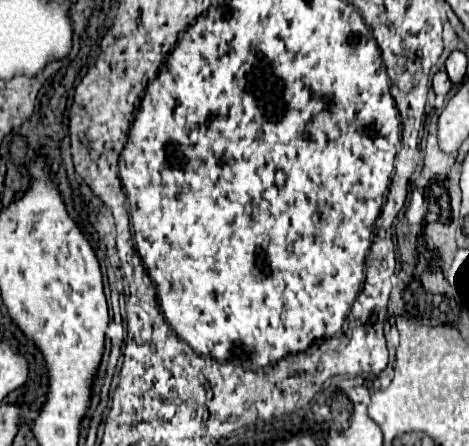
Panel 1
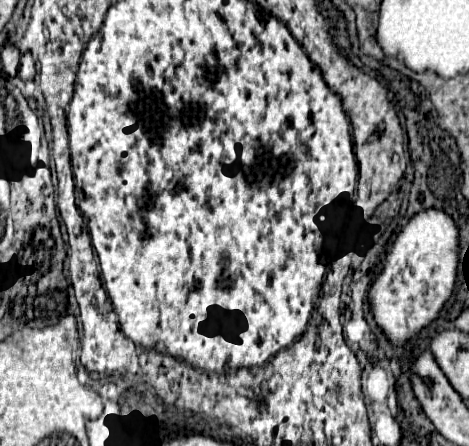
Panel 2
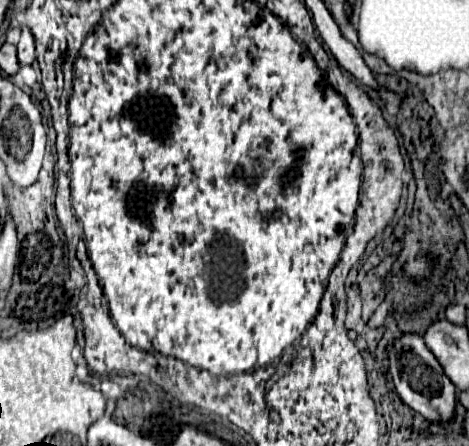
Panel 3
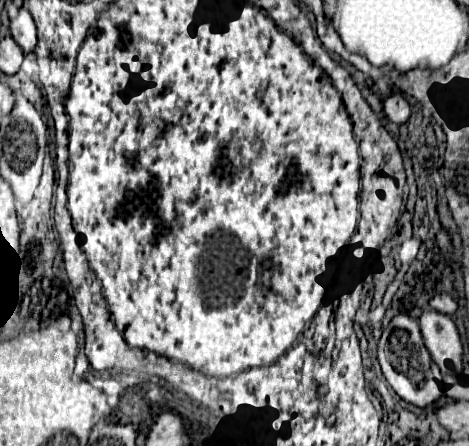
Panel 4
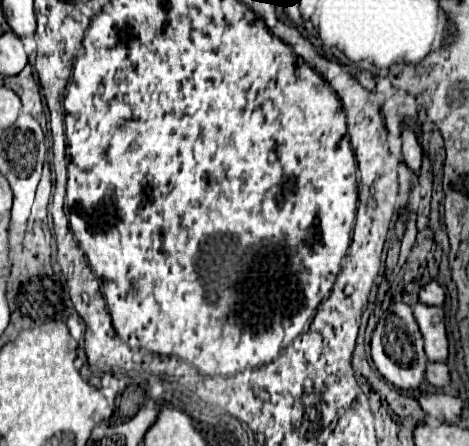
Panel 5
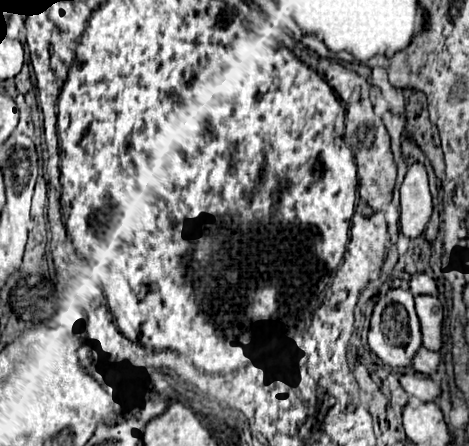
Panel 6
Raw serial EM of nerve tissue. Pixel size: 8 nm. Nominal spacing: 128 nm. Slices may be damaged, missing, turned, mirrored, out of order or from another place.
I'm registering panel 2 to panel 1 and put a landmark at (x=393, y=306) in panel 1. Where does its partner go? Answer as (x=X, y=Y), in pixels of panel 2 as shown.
(x=75, y=306)

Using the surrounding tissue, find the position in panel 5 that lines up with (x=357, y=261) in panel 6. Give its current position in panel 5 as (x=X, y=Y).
(x=354, y=265)

